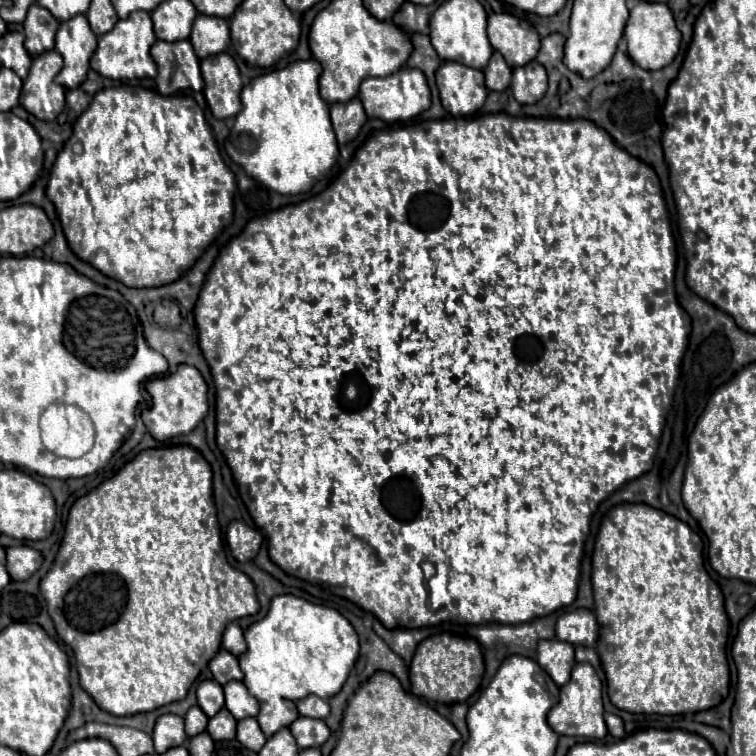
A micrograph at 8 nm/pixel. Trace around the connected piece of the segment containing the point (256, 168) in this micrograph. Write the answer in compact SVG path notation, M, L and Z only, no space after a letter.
M299 60L283 70L257 76L241 92L243 108L235 116L225 152L247 176L279 194L309 192L339 158L329 104L319 96L319 74L317 60Z

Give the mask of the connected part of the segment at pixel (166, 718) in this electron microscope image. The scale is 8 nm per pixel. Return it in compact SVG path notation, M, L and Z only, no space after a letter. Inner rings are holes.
M163 714L153 730L153 742L155 742L155 752L163 754L167 748L175 748L185 744L187 734L183 730L183 718L175 714Z

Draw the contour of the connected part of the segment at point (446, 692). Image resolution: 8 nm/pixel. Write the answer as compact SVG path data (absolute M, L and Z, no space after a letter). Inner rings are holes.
M431 636L419 644L409 666L411 692L427 702L453 704L465 702L481 684L485 672L483 656L475 640L465 640L457 636Z

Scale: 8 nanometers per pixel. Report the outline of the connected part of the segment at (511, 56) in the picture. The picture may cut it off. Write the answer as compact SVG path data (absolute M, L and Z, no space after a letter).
M507 12L489 14L487 36L491 47L503 54L511 68L529 64L541 48L541 36L537 30L529 22Z

